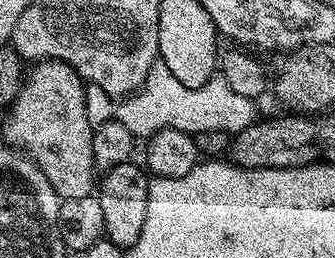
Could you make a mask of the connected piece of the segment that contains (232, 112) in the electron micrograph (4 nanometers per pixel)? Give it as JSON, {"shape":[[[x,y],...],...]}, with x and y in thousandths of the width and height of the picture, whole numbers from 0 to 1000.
{"shape":[[[481,233],[466,236],[421,345],[367,384],[379,399],[379,411],[367,411],[367,457],[415,457],[415,426],[475,426],[475,457],[487,457],[493,484],[561,512],[699,512],[731,500],[767,457],[764,384],[707,372],[707,357],[696,357],[696,341],[684,341],[684,326],[660,295],[630,302],[612,326],[600,326],[600,341],[552,341],[552,326],[519,302]]]}

